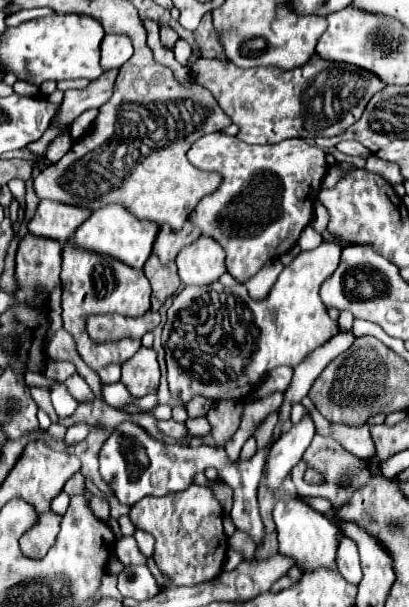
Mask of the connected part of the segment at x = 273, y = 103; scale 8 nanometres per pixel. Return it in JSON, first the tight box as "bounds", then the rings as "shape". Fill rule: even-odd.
{"bounds":[191,54,385,144],"shape":[[[317,54],[293,70],[239,68],[229,60],[207,58],[197,60],[191,70],[197,72],[197,82],[217,98],[233,124],[241,128],[237,136],[249,144],[277,144],[285,138],[343,134],[361,118],[369,98],[385,88],[371,72],[323,60]]]}

